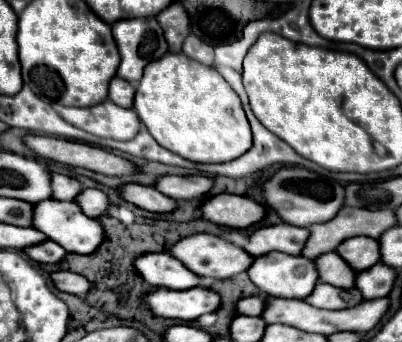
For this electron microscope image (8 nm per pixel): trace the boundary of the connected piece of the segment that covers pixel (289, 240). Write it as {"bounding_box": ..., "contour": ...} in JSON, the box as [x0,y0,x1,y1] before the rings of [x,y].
{"bounding_box":[244,224,308,256],"contour":[[[290,224],[262,226],[248,236],[248,244],[244,246],[244,250],[254,248],[246,250],[250,256],[262,256],[268,252],[284,252],[296,256],[300,254],[300,248],[304,246],[306,238],[308,238],[308,228],[292,228]]]}

